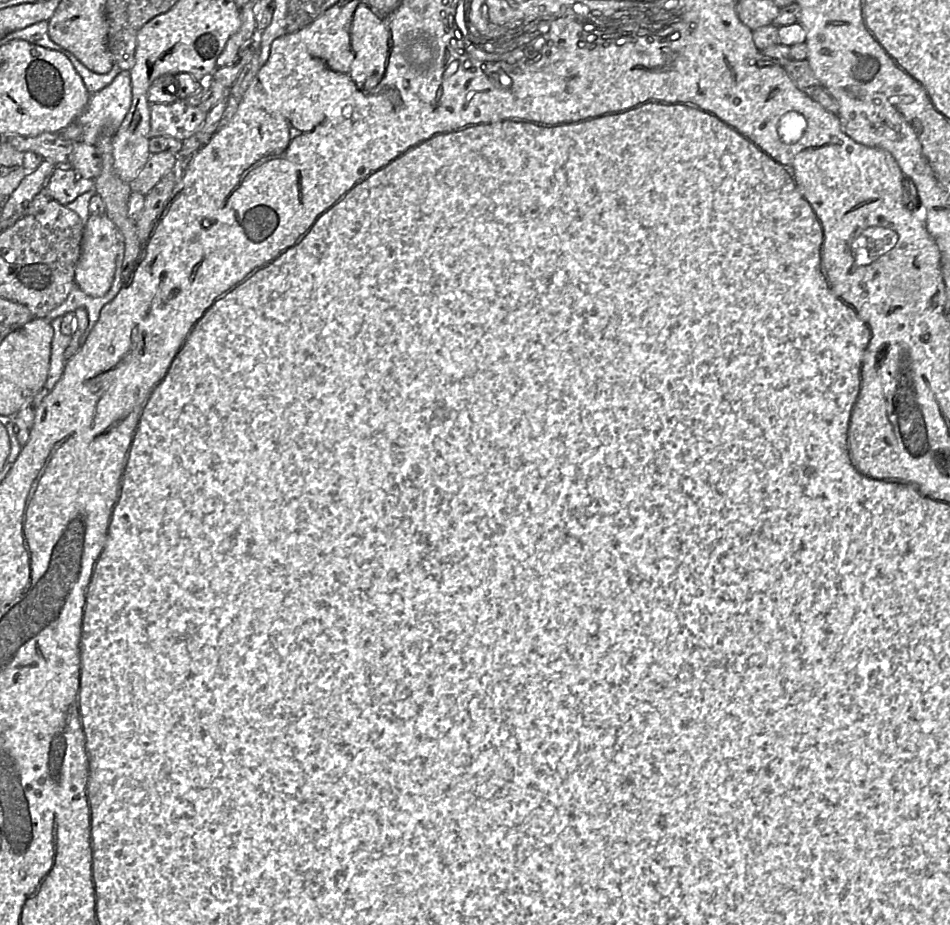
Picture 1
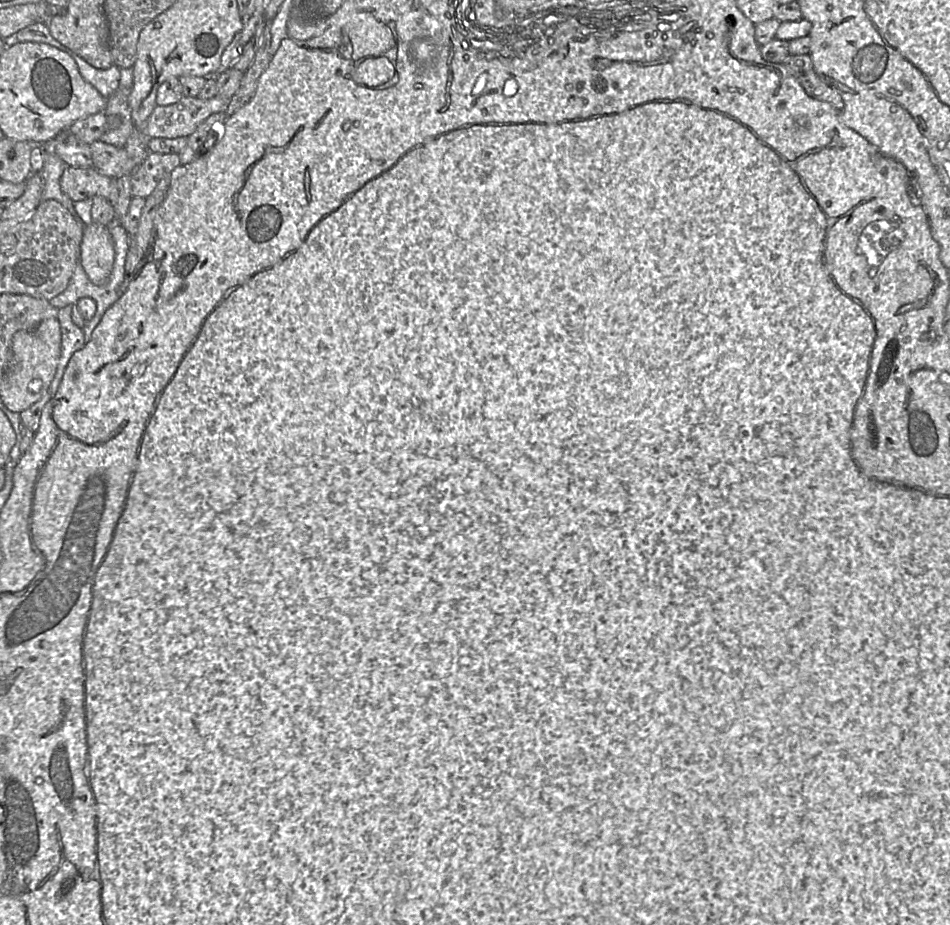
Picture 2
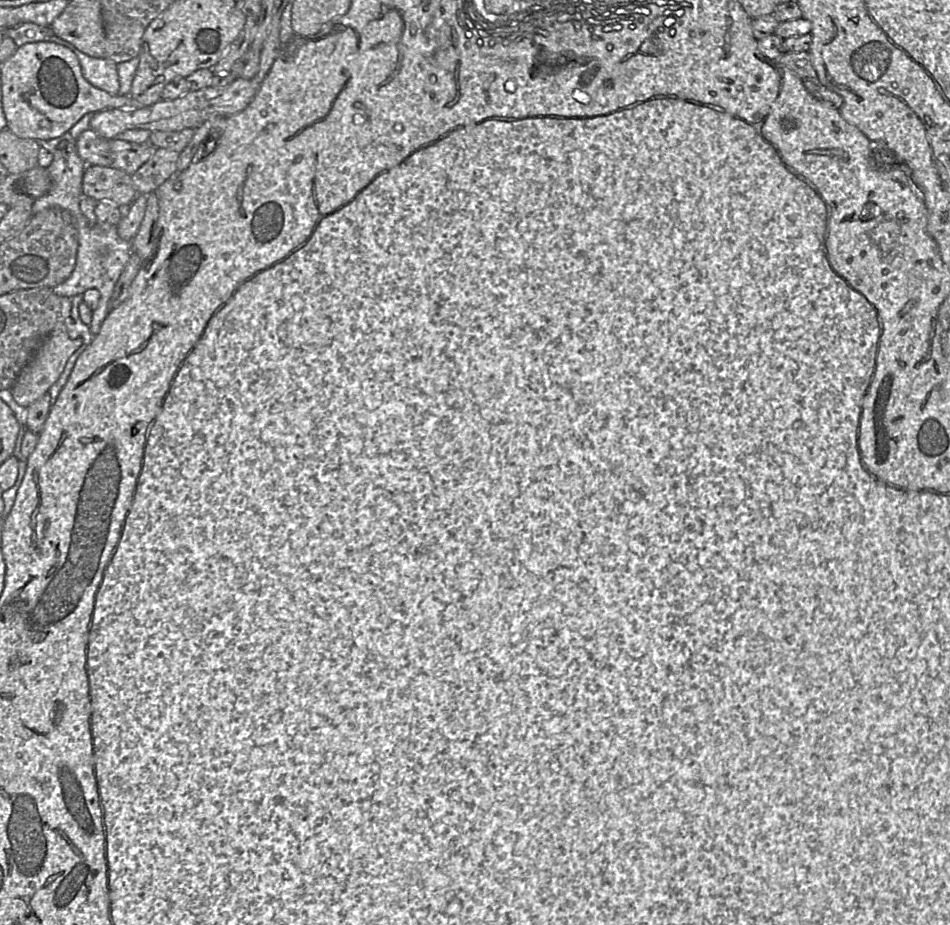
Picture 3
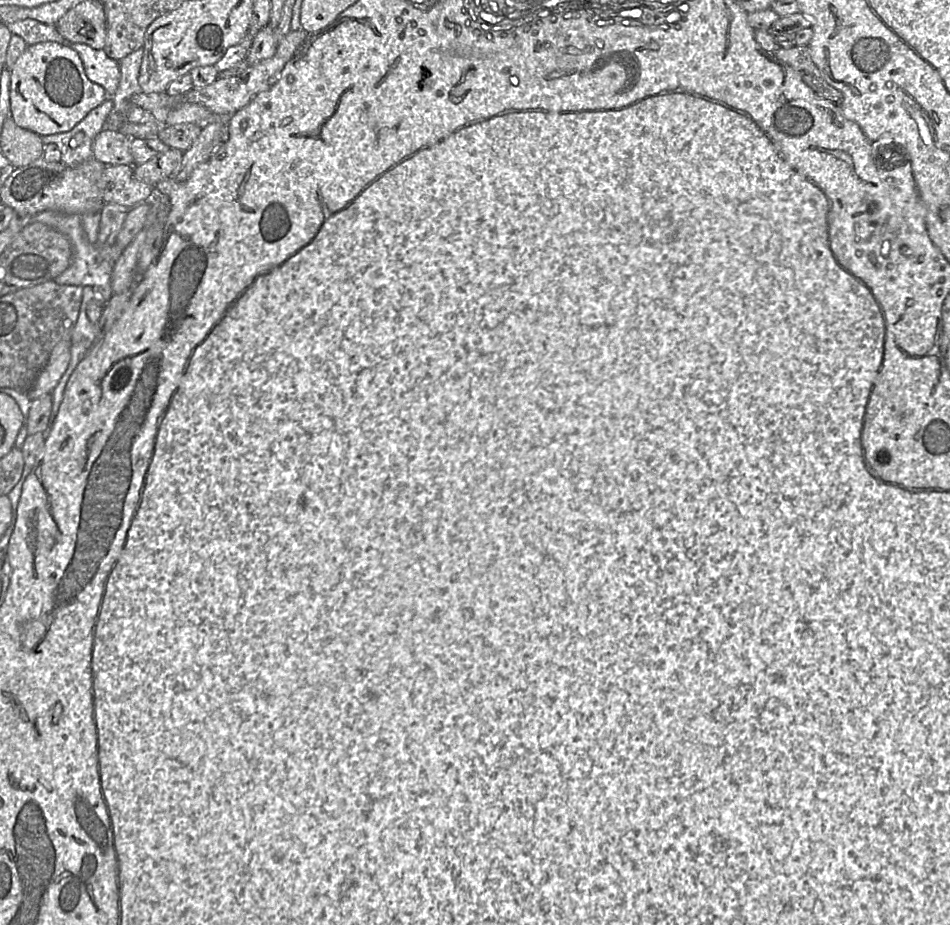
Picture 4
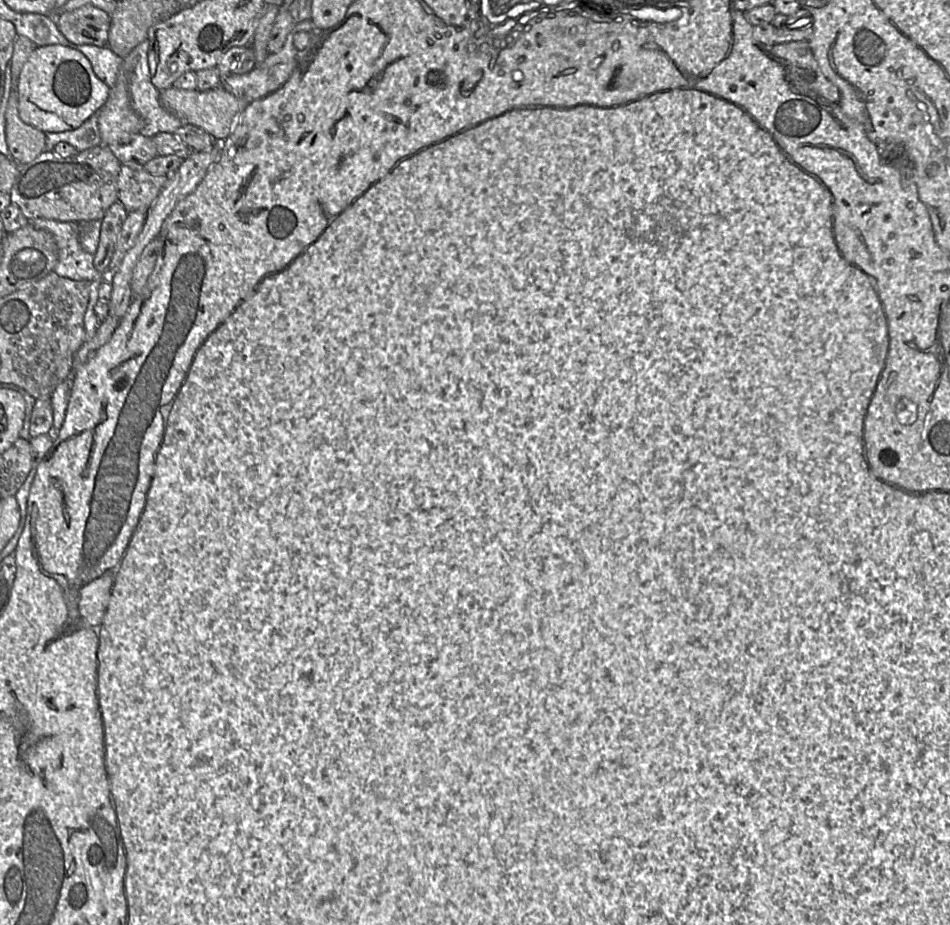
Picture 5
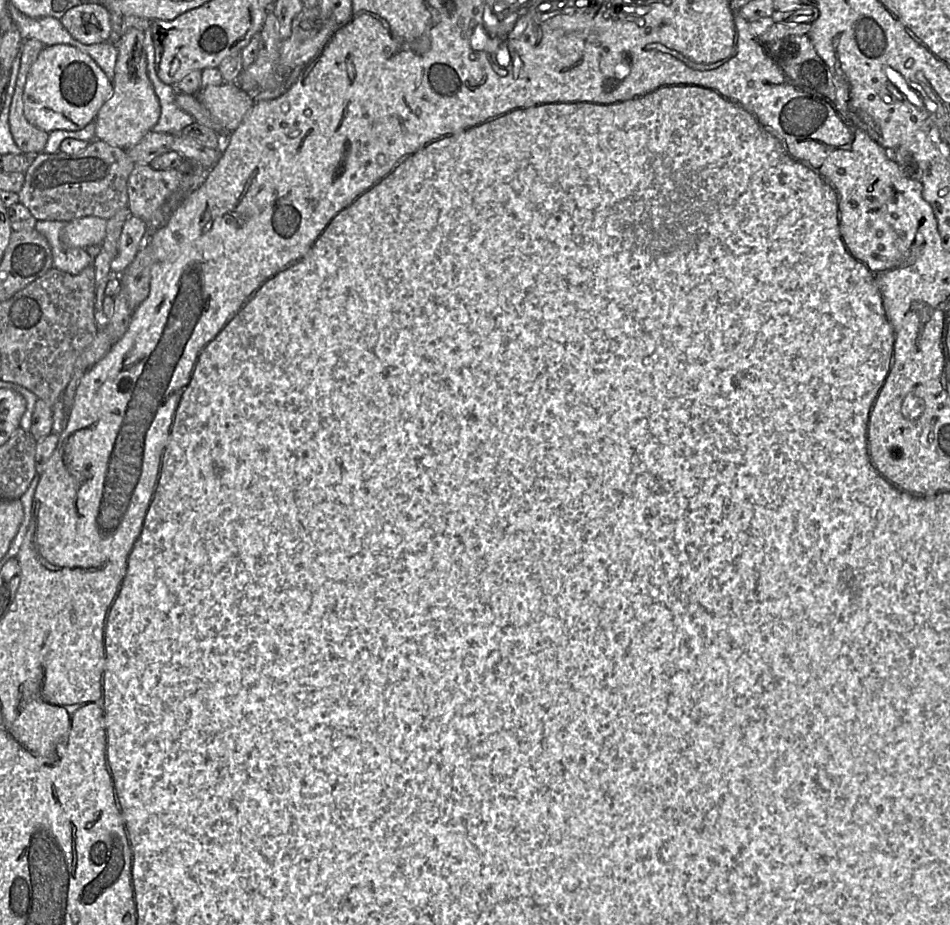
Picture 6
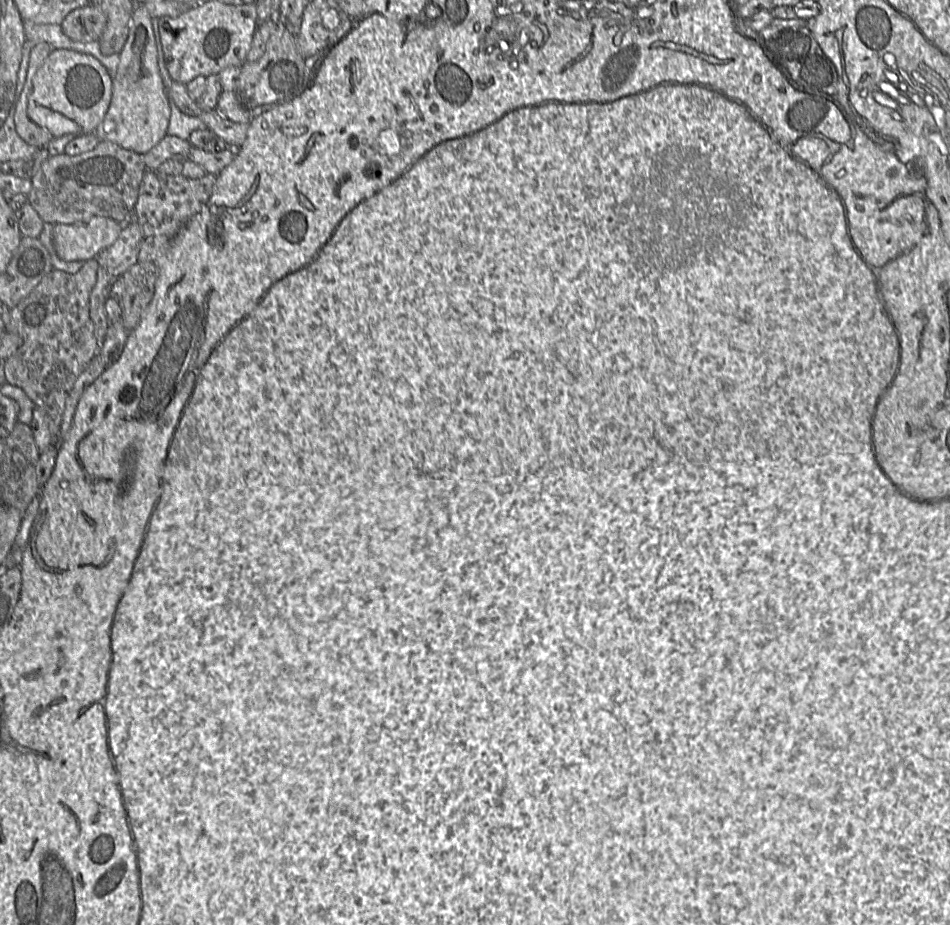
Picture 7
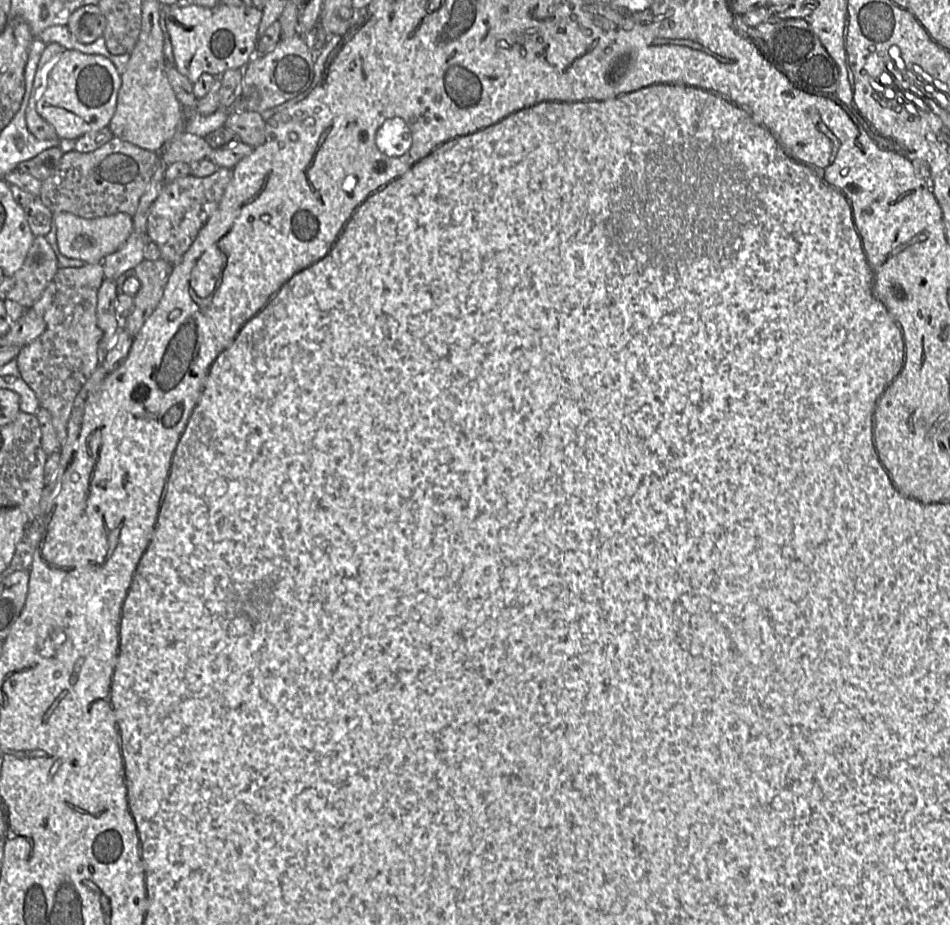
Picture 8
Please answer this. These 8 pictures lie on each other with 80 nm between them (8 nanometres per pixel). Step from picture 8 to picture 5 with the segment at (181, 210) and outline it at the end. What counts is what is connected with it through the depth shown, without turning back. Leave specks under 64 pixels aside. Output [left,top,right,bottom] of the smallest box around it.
[117,165,167,212]

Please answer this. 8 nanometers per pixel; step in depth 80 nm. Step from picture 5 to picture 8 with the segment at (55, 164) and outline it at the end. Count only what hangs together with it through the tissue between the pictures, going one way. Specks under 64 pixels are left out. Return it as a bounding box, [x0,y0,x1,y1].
[38,137,159,219]

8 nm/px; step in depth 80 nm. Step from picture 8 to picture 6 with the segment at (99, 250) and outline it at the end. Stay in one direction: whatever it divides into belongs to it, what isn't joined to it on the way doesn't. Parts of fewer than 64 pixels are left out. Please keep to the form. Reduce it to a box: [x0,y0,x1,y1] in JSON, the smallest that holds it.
[60,216,107,249]

